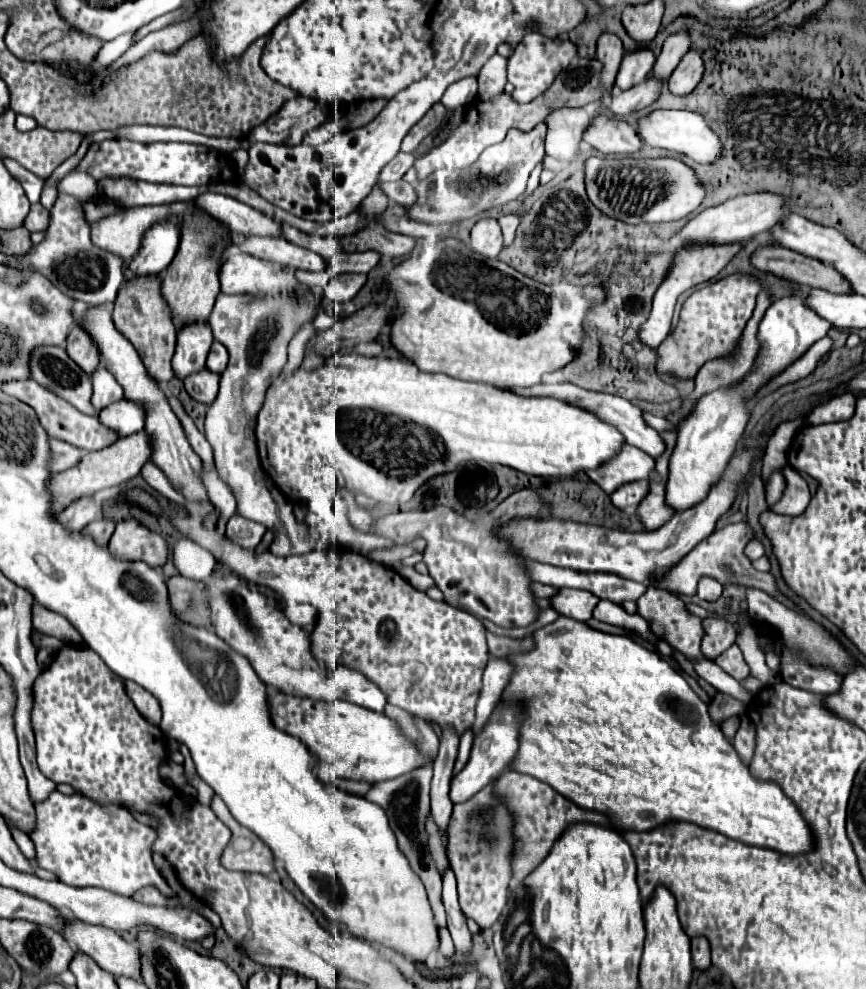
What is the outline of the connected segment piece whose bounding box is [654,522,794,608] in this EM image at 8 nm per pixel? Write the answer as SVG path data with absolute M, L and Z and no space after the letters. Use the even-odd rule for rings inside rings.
M738 522L738 524L730 524L724 526L716 532L712 532L704 542L700 542L690 554L686 554L672 570L666 572L666 576L662 576L662 580L658 580L658 584L654 584L656 588L674 592L674 594L686 594L686 596L694 596L696 594L698 580L702 576L710 576L714 580L718 580L722 586L744 586L744 588L758 588L768 592L770 596L774 596L776 600L782 600L786 606L794 608L792 602L788 598L784 598L774 582L772 574L766 572L758 572L752 568L750 560L744 556L744 546L748 544L748 540L752 538L752 528L746 522Z

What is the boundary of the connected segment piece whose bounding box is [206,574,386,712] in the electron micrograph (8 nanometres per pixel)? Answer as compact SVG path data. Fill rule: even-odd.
M212 574L208 584L208 600L212 608L212 628L214 632L228 642L236 652L246 656L254 668L254 672L260 676L260 680L284 694L292 696L306 696L314 700L346 700L350 704L384 712L386 696L382 690L366 680L360 672L354 672L346 666L338 666L334 672L328 668L322 668L310 654L310 640L308 634L292 626L282 610L276 608L276 602L260 592L248 590L242 580L232 576L216 576Z

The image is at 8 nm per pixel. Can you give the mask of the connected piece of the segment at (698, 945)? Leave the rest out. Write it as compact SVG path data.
M704 936L692 940L692 964L698 970L710 968L710 944Z

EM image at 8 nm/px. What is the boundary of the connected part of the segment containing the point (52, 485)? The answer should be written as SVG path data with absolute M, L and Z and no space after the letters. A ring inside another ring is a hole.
M140 430L132 436L120 438L118 442L114 442L110 448L98 450L98 452L88 452L82 456L82 460L64 472L52 474L50 480L46 482L46 488L50 490L52 502L50 502L50 512L60 514L66 506L70 506L74 500L80 498L88 498L94 496L96 492L104 490L104 488L112 488L112 486L122 486L126 480L136 478L142 470L142 466L150 460L152 456L152 444L150 444L150 436L148 432Z

